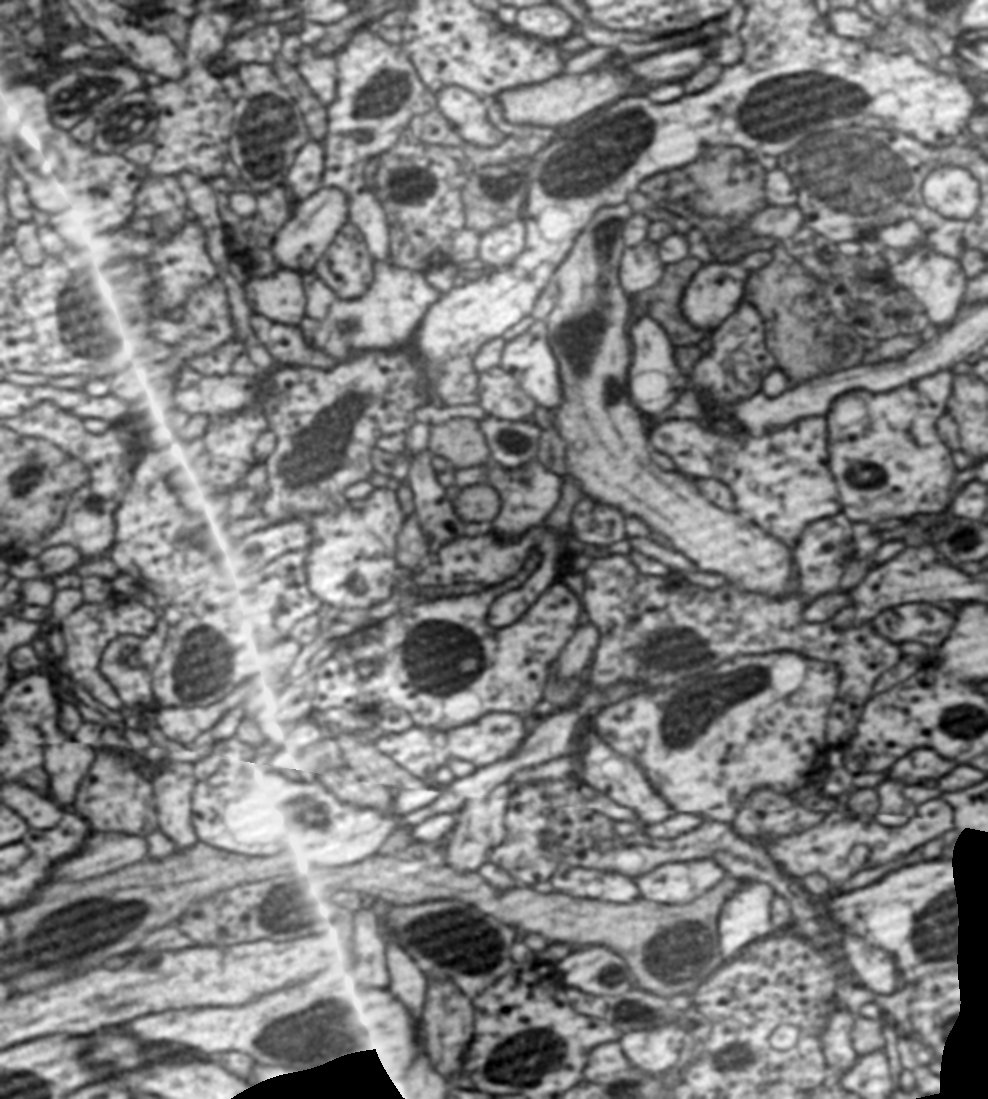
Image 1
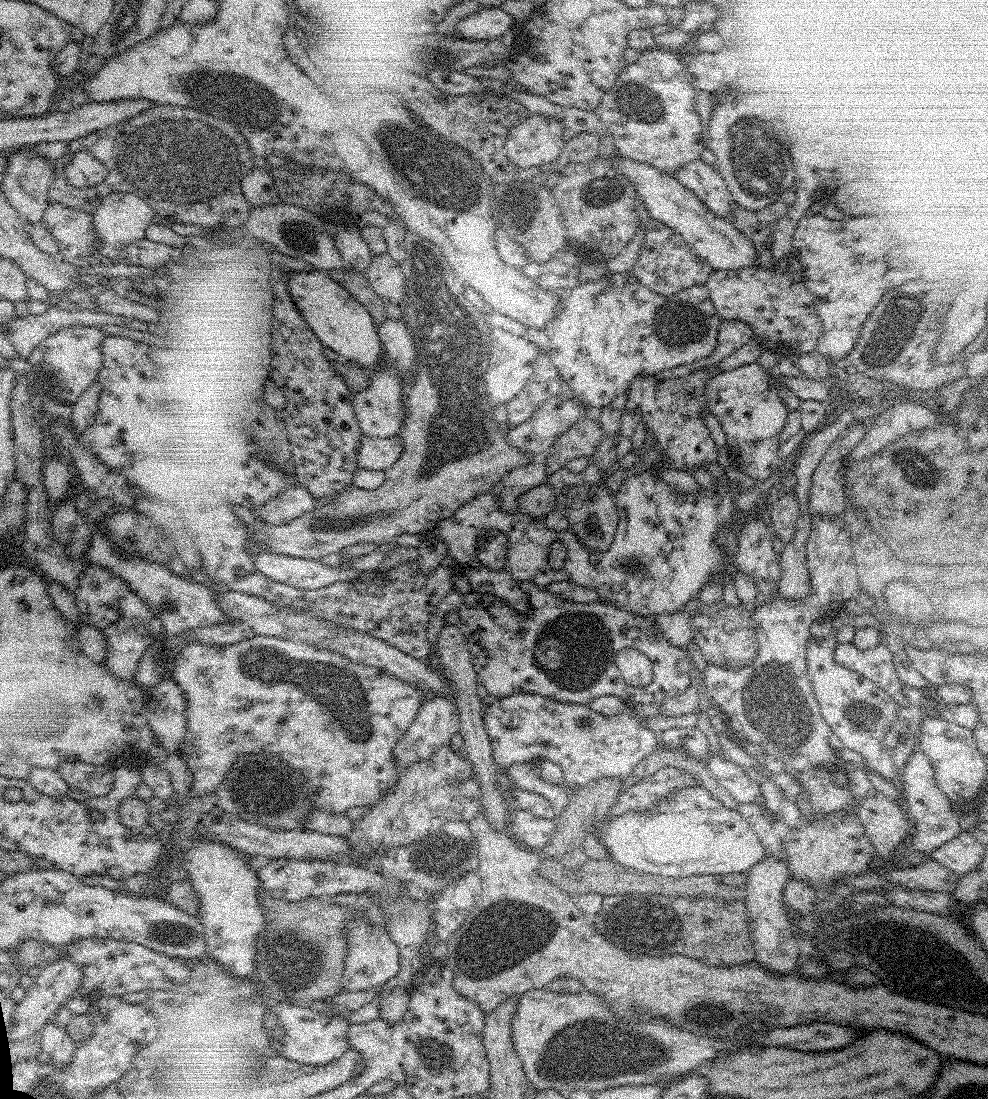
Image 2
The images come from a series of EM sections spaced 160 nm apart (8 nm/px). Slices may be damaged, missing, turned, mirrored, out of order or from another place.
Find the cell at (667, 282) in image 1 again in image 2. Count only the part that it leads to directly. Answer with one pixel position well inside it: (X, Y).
(358, 285)

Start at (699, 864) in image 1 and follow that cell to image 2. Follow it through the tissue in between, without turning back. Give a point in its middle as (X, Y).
(409, 923)

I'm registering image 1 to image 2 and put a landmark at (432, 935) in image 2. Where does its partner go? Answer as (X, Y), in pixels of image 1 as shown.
(542, 941)

